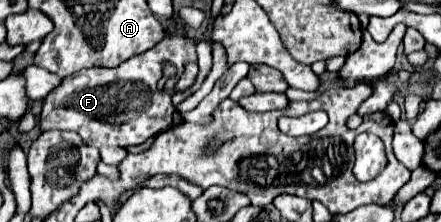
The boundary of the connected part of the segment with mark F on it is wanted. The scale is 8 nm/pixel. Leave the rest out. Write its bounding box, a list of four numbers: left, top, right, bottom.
[40,35,196,147]

